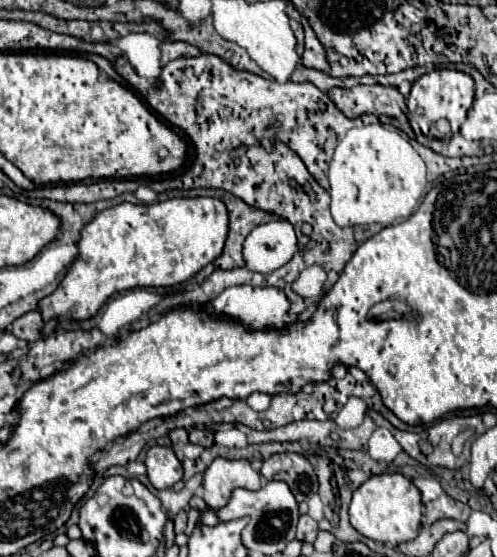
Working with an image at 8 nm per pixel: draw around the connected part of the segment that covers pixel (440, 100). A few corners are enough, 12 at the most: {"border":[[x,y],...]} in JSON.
{"border":[[458,70],[420,76],[406,100],[426,136],[446,120],[456,134],[474,102]]}

